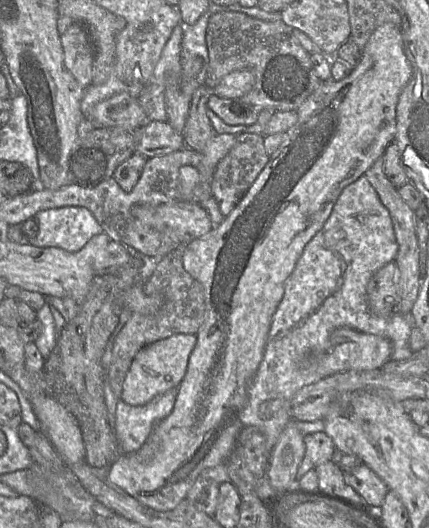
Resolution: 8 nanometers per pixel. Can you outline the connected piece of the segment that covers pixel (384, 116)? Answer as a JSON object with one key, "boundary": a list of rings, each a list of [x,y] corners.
{"boundary":[[[385,23],[379,26],[370,36],[365,47],[361,50],[361,59],[352,72],[342,80],[324,80],[296,110],[298,120],[286,132],[286,138],[278,149],[270,156],[268,163],[258,175],[255,182],[241,198],[232,212],[223,222],[206,235],[199,237],[183,246],[183,265],[185,270],[197,280],[204,289],[205,317],[197,333],[197,342],[190,355],[187,372],[178,387],[178,395],[174,408],[169,416],[159,421],[142,447],[131,453],[121,454],[107,469],[107,480],[123,489],[142,504],[157,511],[170,511],[187,497],[188,491],[200,476],[201,472],[210,467],[224,463],[233,451],[238,435],[244,427],[240,421],[240,412],[248,402],[248,390],[263,359],[273,315],[283,297],[285,282],[295,269],[304,247],[313,236],[324,226],[333,206],[342,190],[364,175],[366,170],[380,157],[388,145],[394,141],[396,126],[396,107],[399,96],[409,82],[412,67],[403,49],[402,31],[400,26]]]}

